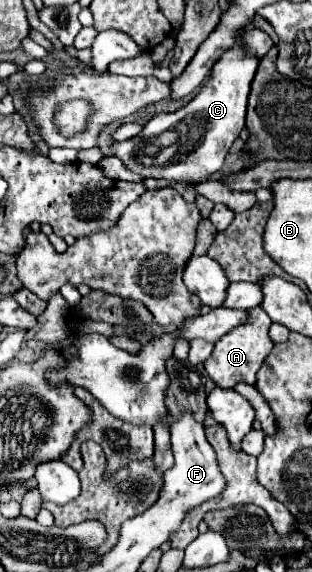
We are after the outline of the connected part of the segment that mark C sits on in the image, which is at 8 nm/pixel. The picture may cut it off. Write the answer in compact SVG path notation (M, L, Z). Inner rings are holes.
M238 39L236 45L230 47L222 55L222 59L218 59L204 87L190 103L186 103L182 109L174 113L154 115L132 139L112 141L110 143L112 155L118 157L130 173L138 173L142 177L156 177L168 181L174 179L182 183L198 183L210 179L212 173L216 173L224 165L224 159L234 139L240 135L244 127L246 101L256 67L258 57L246 55L242 51L242 41ZM172 157L174 163L170 163Z

